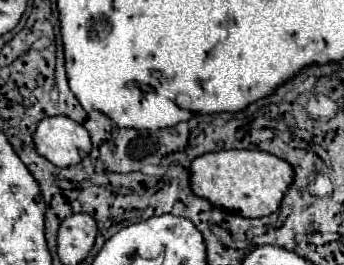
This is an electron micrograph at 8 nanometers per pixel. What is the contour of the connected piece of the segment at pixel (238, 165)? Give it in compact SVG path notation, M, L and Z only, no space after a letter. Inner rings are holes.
M218 151L196 157L190 167L192 191L208 199L214 207L242 211L244 217L266 217L278 211L280 201L294 181L294 169L288 161L264 151Z

